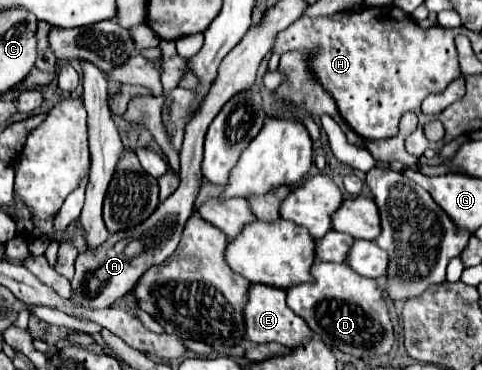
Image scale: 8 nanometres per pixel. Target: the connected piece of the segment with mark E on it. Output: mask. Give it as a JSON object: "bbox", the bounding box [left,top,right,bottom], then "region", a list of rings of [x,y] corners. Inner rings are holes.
{"bbox":[245,283,313,349],"region":[[[261,283],[251,285],[249,301],[245,305],[245,323],[247,323],[245,337],[247,337],[247,341],[251,341],[251,343],[275,341],[275,343],[281,343],[281,345],[293,349],[293,347],[299,347],[301,343],[305,343],[313,337],[313,331],[309,329],[309,325],[287,307],[285,299],[287,299],[287,295],[283,289],[275,289],[275,287],[261,285]]]}

